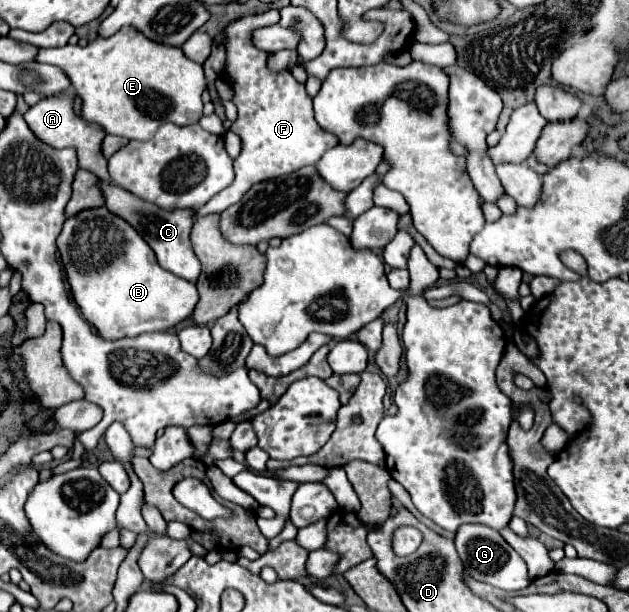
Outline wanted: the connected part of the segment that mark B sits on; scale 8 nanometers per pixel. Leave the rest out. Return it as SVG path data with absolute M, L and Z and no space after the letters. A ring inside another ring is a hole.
M107 207L79 211L75 217L69 217L63 223L57 245L69 291L81 315L103 339L167 331L191 317L199 301L195 285L159 267L147 241Z

